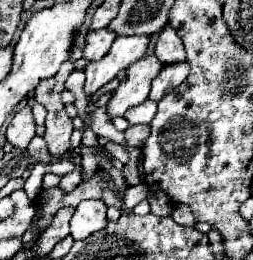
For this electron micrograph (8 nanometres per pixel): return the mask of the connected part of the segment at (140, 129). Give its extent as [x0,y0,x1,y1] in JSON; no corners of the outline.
[126,125,148,147]

